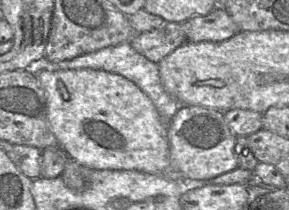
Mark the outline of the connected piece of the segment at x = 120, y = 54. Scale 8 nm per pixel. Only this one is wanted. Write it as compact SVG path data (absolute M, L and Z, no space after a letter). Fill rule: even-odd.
M121 43L118 45L105 47L92 53L80 55L71 60L60 62L51 62L48 60L48 64L46 65L45 70L57 71L81 68L104 70L111 73L116 73L134 82L149 96L162 119L167 124L170 123L178 109L182 106L182 104L176 98L165 91L161 83L158 64L150 61L145 56L138 53L129 43Z

